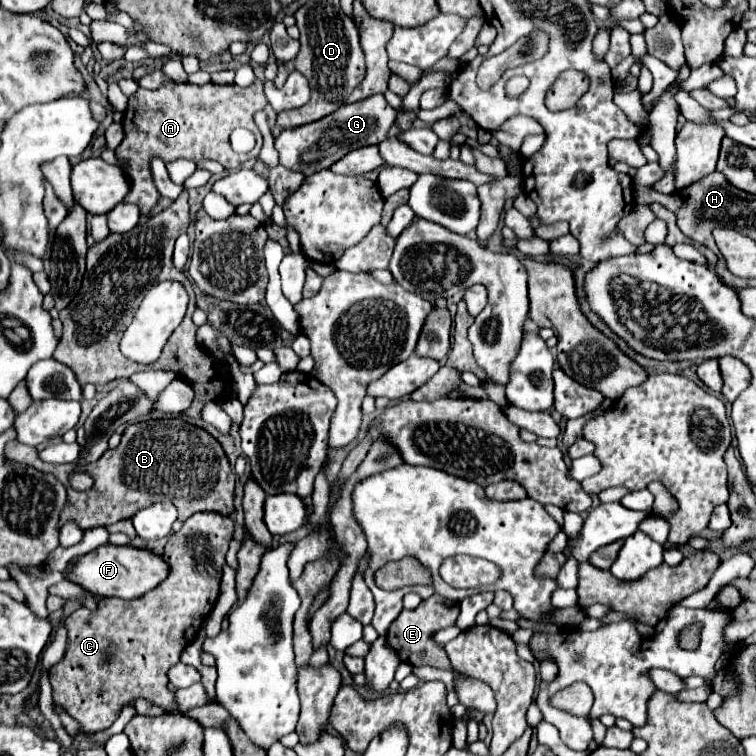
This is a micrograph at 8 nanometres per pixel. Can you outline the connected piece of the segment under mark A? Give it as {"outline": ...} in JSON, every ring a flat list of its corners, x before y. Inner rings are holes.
{"outline":[[255,78,255,82,247,88,241,88,237,84,219,86,213,82,203,86,167,82,157,90,139,88,129,98,129,106,123,114,125,138,115,150,119,160,129,162,129,168,125,172,131,180,131,192,125,196,125,202,137,204,141,208,141,214,149,214,149,210,161,198,149,176,149,162,155,156,163,158,165,162,177,158,187,158,193,162,217,160,227,170,237,170,243,162,257,158,263,146,263,136,253,122,253,114,265,106,267,98,263,94,263,82,259,78],[239,126,255,134,257,144,253,152,247,154,233,152,229,144,229,134]]}

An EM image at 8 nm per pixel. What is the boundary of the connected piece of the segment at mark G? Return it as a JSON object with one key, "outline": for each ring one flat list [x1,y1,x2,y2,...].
{"outline":[[383,94,369,96,355,104,345,104,327,118,311,122,307,126,297,126,295,130,287,128,275,138,275,148,279,150,279,162,289,170,299,170,305,176,311,176,323,168,329,168,333,162,343,158,355,148,369,144,379,144,387,138,387,130,397,120,397,112,387,104]]}

